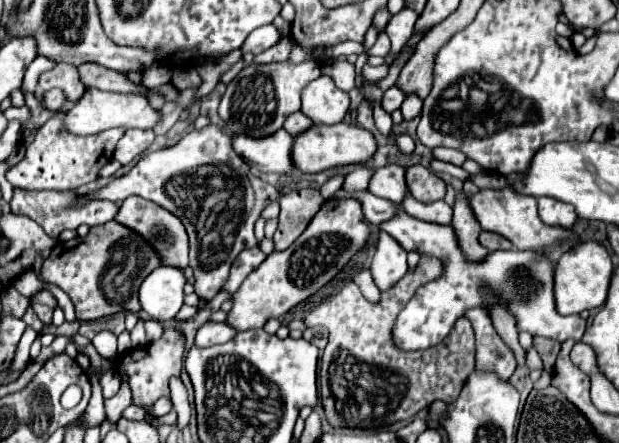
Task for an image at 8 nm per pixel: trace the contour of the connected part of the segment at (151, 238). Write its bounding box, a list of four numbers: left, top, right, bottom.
[115,197,189,269]

